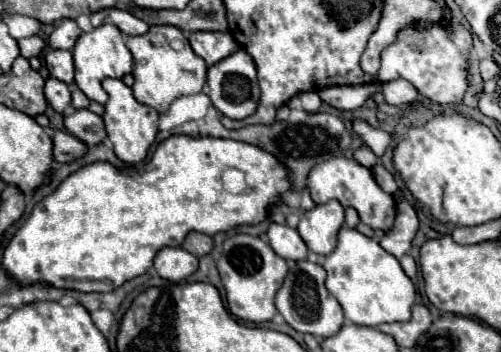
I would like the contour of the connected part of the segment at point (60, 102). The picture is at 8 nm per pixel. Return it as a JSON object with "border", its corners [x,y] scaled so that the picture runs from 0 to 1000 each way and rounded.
{"border":[[[100,219],[92,230],[92,247],[88,247],[88,276],[112,321],[128,321],[140,310],[140,293],[144,293],[140,287],[140,253],[124,230],[112,230]]]}

